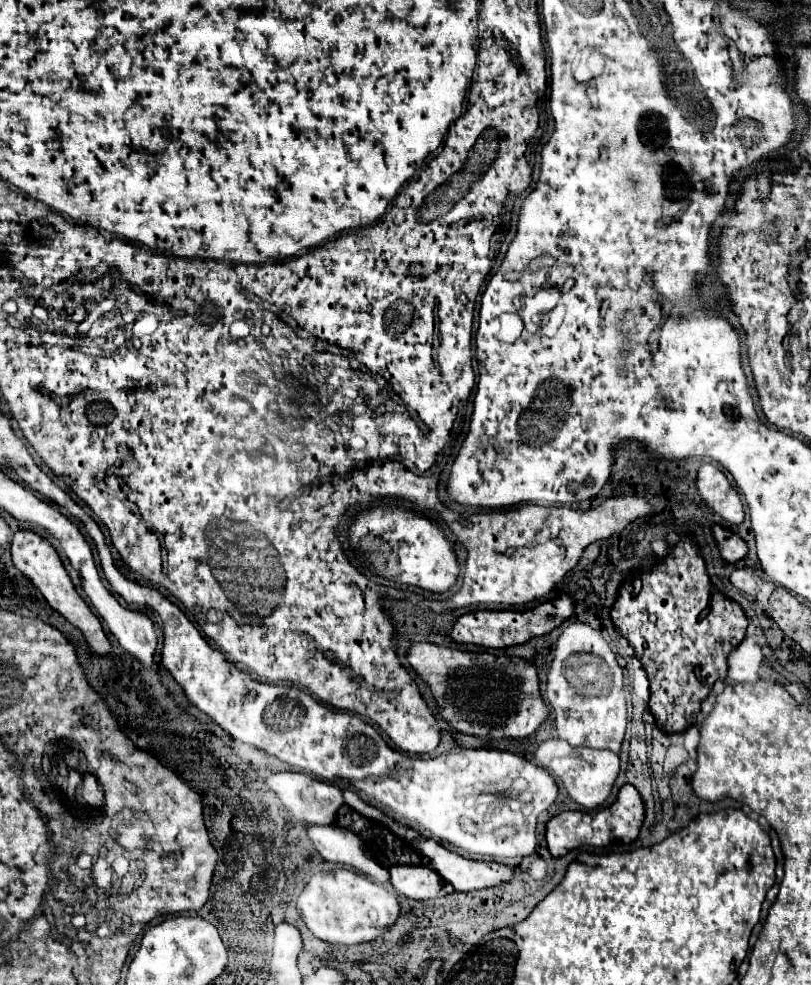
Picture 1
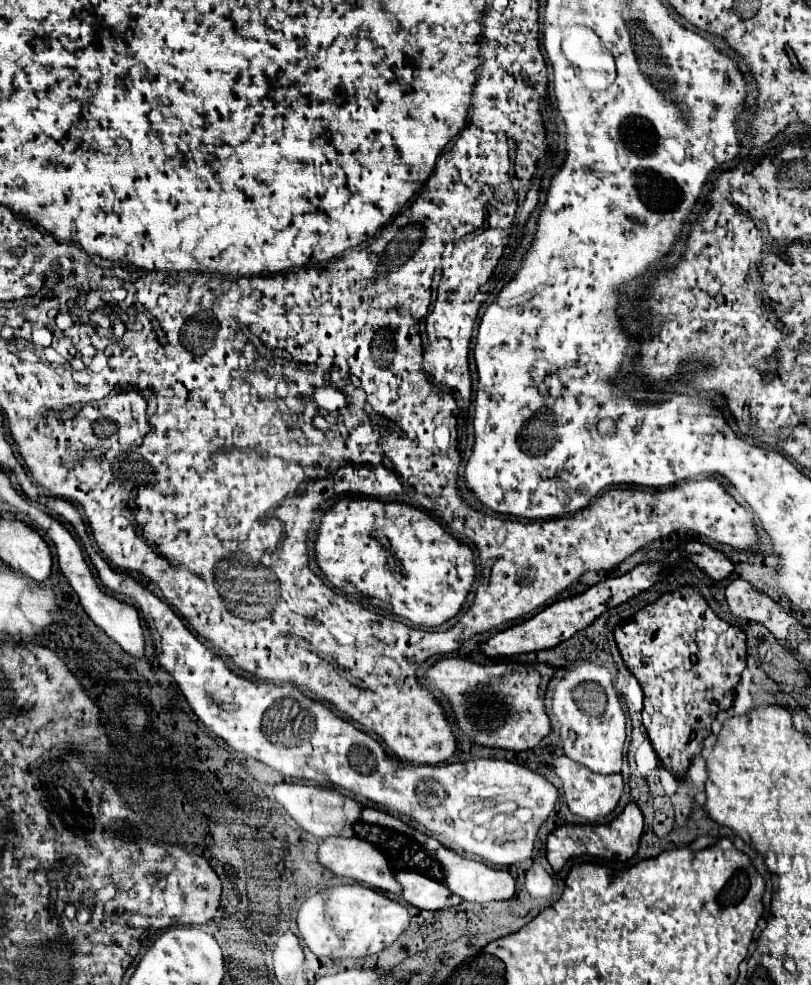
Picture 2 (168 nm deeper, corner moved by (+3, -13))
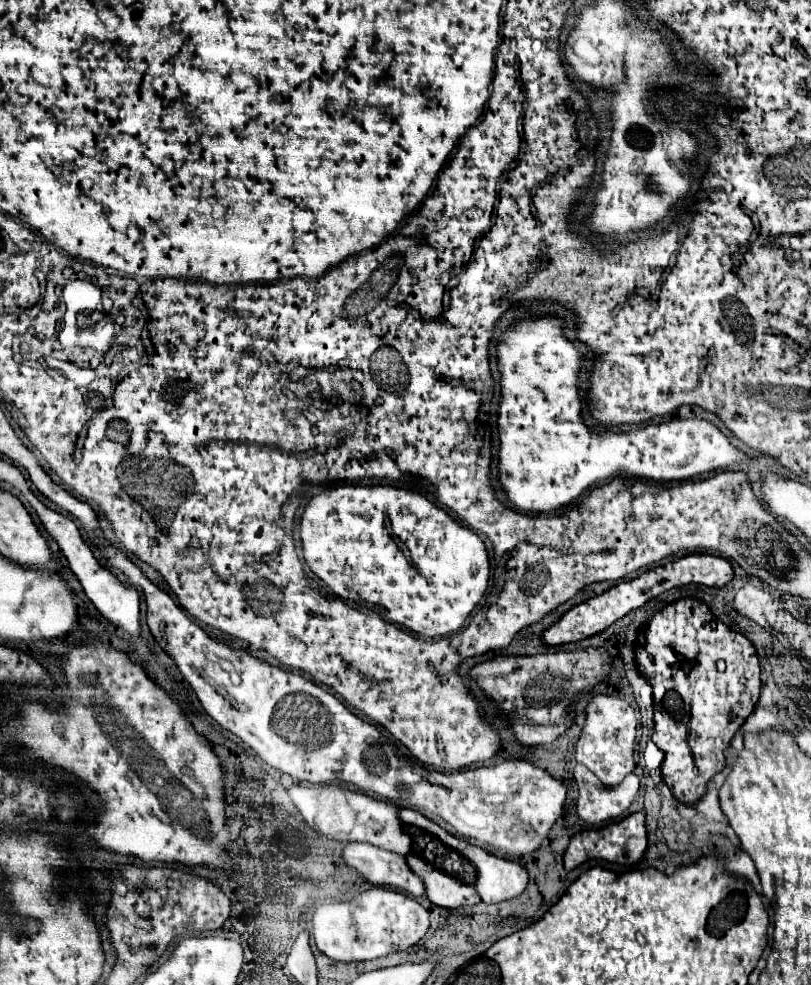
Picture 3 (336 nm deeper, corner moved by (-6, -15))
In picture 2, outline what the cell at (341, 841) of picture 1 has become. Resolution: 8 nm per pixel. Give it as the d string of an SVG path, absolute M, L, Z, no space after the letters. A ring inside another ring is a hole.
M328 838L328 840L322 840L318 846L318 862L324 868L328 868L330 872L334 872L336 876L352 878L352 880L356 880L364 886L370 886L374 890L380 890L380 892L400 894L400 884L394 880L384 854L360 838Z

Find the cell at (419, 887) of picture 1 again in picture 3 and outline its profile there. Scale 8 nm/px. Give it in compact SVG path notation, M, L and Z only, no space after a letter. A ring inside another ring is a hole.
M409 852L405 858L411 870L423 878L425 888L427 888L427 898L433 904L443 906L443 908L459 908L459 906L473 906L481 902L473 886L455 880L451 874L435 868L433 864L425 862L413 852Z

